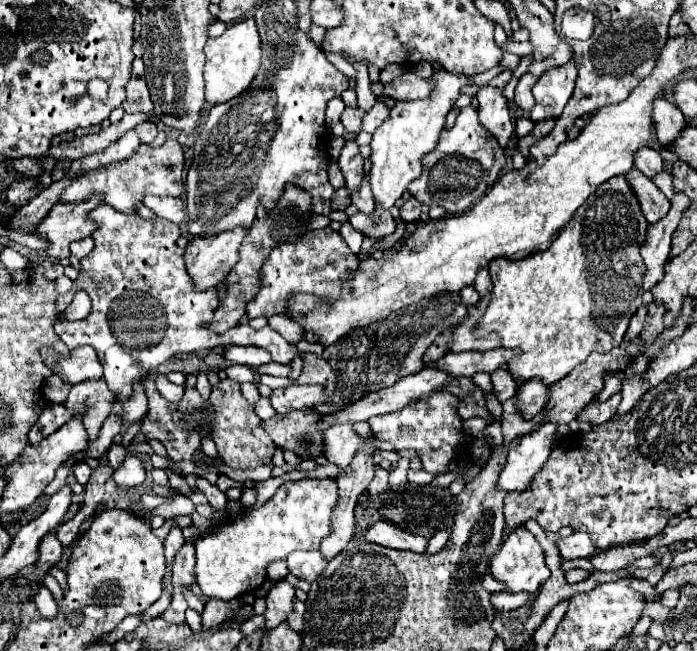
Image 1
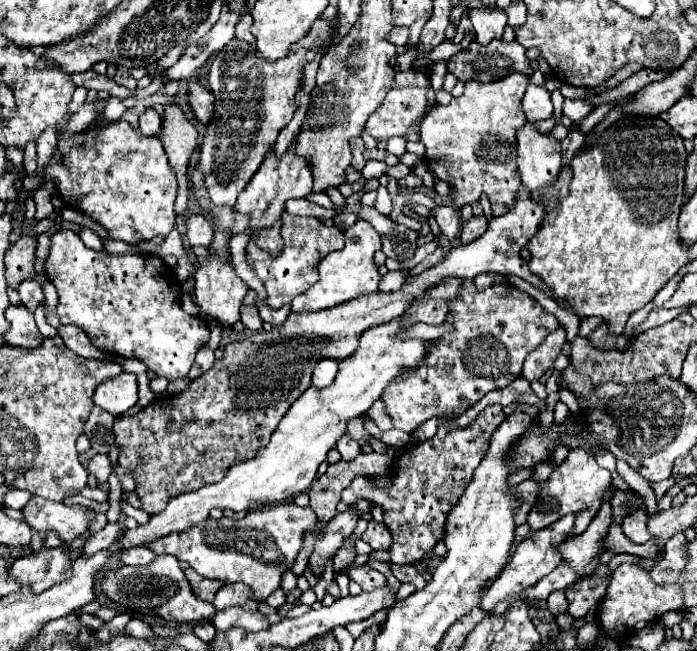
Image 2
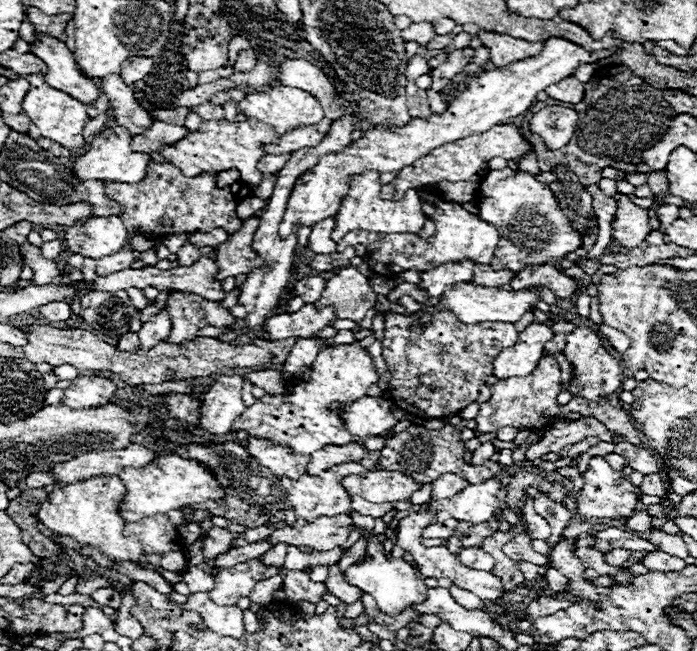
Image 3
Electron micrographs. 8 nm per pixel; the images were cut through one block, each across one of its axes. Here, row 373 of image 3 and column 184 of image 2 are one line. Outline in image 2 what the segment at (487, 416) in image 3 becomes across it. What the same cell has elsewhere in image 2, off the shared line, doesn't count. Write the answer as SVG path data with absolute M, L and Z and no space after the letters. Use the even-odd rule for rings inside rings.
M294 502L276 506L264 506L248 512L242 520L212 520L188 528L184 532L172 532L152 544L146 544L156 554L170 554L178 560L186 560L200 576L230 582L250 584L256 600L266 600L270 592L280 586L282 574L292 568L306 530L316 528L318 520L310 506L302 508Z

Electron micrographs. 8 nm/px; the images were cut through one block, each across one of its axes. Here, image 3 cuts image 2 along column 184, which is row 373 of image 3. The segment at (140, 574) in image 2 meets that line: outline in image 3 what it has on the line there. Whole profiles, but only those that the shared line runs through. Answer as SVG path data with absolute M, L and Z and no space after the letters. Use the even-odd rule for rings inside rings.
M576 326L570 334L566 334L566 348L564 348L564 356L566 360L576 368L576 378L572 380L570 392L574 396L582 396L586 400L600 400L600 394L612 394L616 392L622 382L624 382L624 372L620 362L602 346L602 340L598 336L598 332L594 332L590 326Z

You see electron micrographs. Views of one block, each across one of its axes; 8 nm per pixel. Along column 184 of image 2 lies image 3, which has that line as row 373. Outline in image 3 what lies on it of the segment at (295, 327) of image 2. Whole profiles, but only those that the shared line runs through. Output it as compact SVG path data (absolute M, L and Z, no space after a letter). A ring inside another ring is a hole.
M440 312L438 316L410 320L400 314L384 316L384 340L382 340L382 356L386 360L386 368L392 374L388 392L394 398L394 406L412 414L416 418L446 418L464 410L470 402L476 402L480 388L486 384L486 378L492 376L492 360L502 348L508 348L516 342L518 332L514 324L505 322L480 322L462 324L456 320L452 312Z

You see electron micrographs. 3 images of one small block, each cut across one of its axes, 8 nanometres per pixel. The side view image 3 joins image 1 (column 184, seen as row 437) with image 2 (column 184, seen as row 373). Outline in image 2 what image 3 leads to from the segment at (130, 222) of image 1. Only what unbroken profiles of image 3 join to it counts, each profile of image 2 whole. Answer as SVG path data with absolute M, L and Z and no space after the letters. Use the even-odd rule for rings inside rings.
M58 230L52 234L52 248L46 260L48 280L60 296L62 324L80 326L96 348L116 352L124 358L138 358L158 376L168 380L184 378L210 330L198 316L182 310L174 290L172 274L154 254L106 254L84 246L78 234Z

